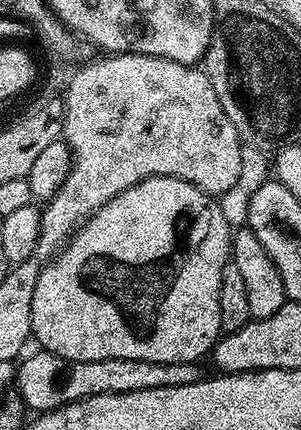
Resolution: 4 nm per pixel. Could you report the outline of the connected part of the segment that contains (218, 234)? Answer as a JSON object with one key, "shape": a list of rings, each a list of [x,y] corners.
{"shape":[[[151,176],[110,198],[92,216],[72,233],[67,244],[55,257],[41,267],[32,299],[32,336],[45,352],[53,352],[74,362],[102,362],[106,358],[134,358],[142,362],[190,362],[203,361],[216,347],[222,335],[218,314],[218,294],[222,290],[222,270],[230,263],[233,229],[229,227],[220,209],[219,199],[203,192],[198,186],[173,176]]]}

